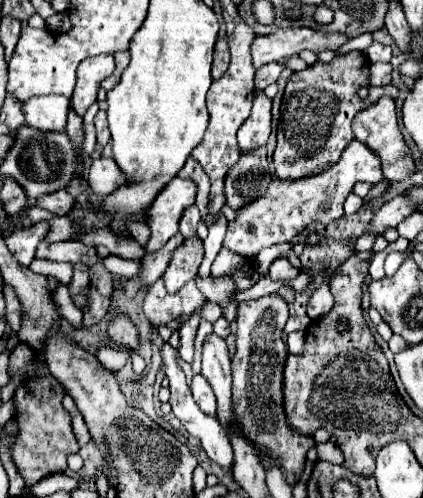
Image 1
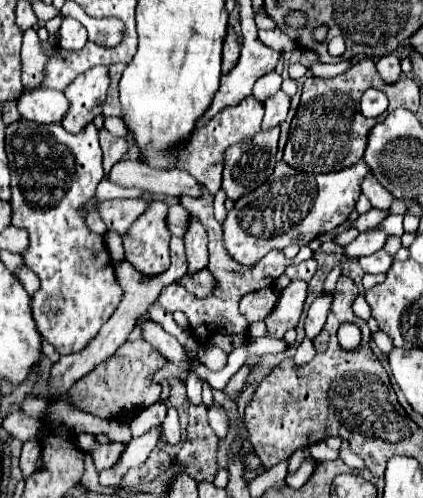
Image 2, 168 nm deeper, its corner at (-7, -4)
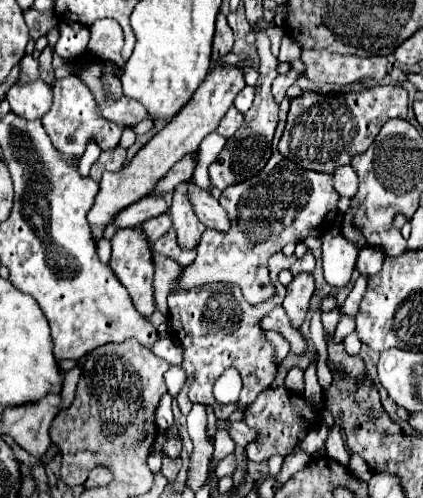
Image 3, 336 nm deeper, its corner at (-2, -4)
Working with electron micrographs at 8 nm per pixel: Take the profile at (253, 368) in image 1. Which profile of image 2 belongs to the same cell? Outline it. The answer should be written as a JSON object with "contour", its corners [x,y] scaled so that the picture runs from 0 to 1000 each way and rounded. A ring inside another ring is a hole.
{"contour":[[[697,562],[688,566],[660,594],[650,618],[641,622],[641,631],[626,639],[631,651],[631,675],[636,679],[669,679],[669,671],[683,659],[697,659],[707,647],[707,635],[716,627],[716,610],[721,610],[721,594],[726,594],[726,566]]]}

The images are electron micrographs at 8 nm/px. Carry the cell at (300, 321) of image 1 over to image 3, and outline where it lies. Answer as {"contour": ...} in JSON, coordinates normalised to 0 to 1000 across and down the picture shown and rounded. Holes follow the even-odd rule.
{"contour":[[[667,506],[648,510],[634,522],[638,558],[652,574],[652,594],[638,606],[591,614],[567,578],[553,578],[548,570],[496,570],[496,582],[444,582],[444,586],[416,586],[397,594],[397,627],[402,627],[402,663],[411,679],[426,687],[435,699],[435,723],[430,739],[444,755],[444,763],[459,763],[459,771],[444,783],[449,807],[478,807],[506,819],[511,839],[534,843],[558,815],[553,811],[515,811],[501,795],[501,771],[511,759],[544,735],[553,735],[567,755],[572,755],[572,787],[567,787],[567,807],[572,811],[596,811],[605,795],[638,779],[652,755],[652,731],[643,727],[638,711],[638,687],[629,683],[615,643],[629,635],[648,614],[667,610],[676,578],[657,566],[657,546],[686,538],[700,526],[700,514],[671,514]]]}

